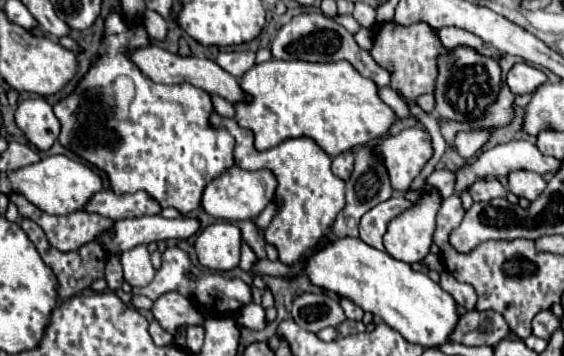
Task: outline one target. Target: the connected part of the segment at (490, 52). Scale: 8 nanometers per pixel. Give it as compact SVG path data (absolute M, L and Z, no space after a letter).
M442 27L442 29L438 29L438 37L440 37L440 41L444 43L446 49L470 47L470 49L478 51L484 57L490 57L490 59L496 59L496 61L502 59L502 55L496 49L486 45L480 37L472 35L470 31L464 31L464 29L458 29L458 27Z

